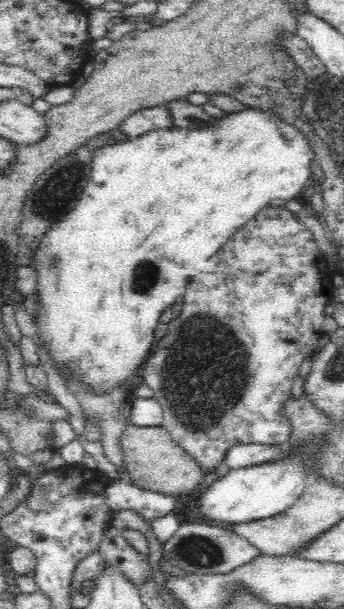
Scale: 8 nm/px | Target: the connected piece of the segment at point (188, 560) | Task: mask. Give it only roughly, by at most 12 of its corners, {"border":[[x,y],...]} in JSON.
{"border":[[180,523],[162,558],[227,574],[262,552],[230,529]]}

